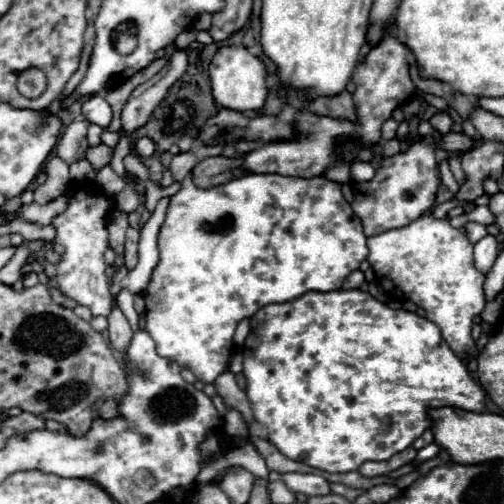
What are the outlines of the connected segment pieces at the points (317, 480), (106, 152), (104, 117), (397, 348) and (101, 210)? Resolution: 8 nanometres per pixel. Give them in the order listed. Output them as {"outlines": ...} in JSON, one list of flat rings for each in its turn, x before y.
{"outlines":[[[291,473,291,475,283,475,283,481,287,483,287,487,295,493,303,493,303,495,329,495,331,493,331,485,325,477,321,475,303,475,303,473]],[[97,145,93,149,87,151,87,159,89,163,93,166,95,172,98,172,101,167,109,165,111,159,113,159,113,149,107,147,107,145]],[[93,95,93,97,89,97,89,99,83,103,83,115,85,115,85,119,87,119,89,123,107,127,107,125,111,123,113,111,111,111,111,105,105,101,105,97]],[[339,289,339,291,329,291,329,293,309,291,309,293,301,295,299,299,293,299,287,303,271,303,267,307,261,307,251,317,251,335,247,337,245,347,253,357,253,359,245,359,243,371,245,371,245,379,247,379,247,397,251,401,255,421,269,429,269,441,283,455,287,455,289,459,307,463,321,471,347,473,347,471,359,469,365,461,387,461,395,453,407,449,417,437,423,435,425,429,429,429,433,425,433,421,429,417,429,409,449,405,449,407,457,407,463,411,475,411,475,413,487,411,487,405,485,405,487,395,485,395,483,387,471,379,467,367,445,343,445,339,441,337,441,331,435,323,431,323,425,317,419,317,417,313,405,311,405,309,391,309,361,289,347,289,347,291]],[[83,187,69,199,67,211,53,219,53,225,57,229,57,237,53,243,65,247,65,255,57,265,59,289,63,295,75,299,79,305,89,307,93,317,97,315,107,317,111,311,109,281,105,277,105,261,103,261,103,251,109,245,109,235,105,227,109,211,111,211,111,203,105,193,85,191]]]}

